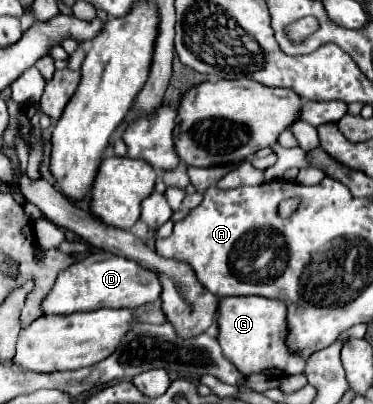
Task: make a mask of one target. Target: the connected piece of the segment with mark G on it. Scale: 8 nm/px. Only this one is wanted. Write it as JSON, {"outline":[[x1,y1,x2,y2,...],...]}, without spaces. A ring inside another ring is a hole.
{"outline":[[230,296,218,308,222,354,244,374,290,376,304,372,304,358,286,346,286,302,262,296]]}

